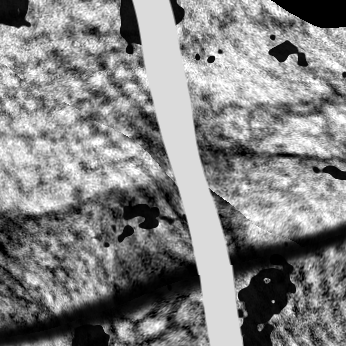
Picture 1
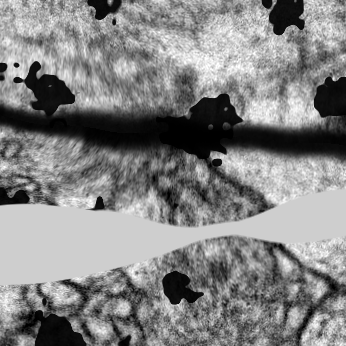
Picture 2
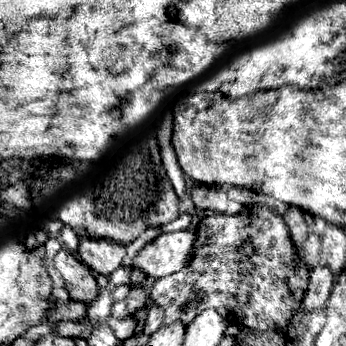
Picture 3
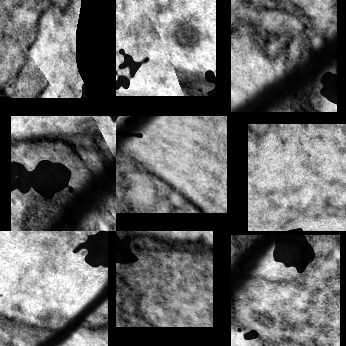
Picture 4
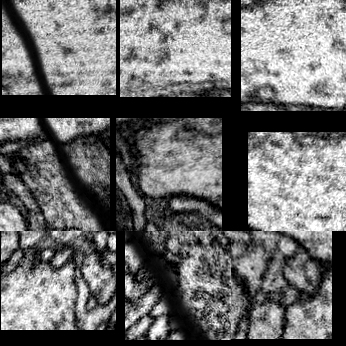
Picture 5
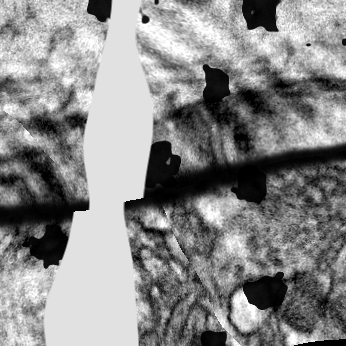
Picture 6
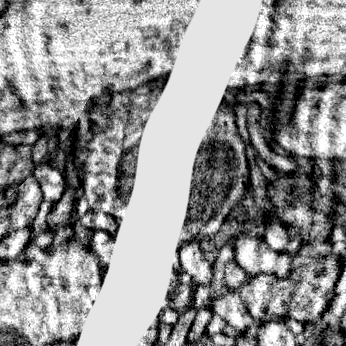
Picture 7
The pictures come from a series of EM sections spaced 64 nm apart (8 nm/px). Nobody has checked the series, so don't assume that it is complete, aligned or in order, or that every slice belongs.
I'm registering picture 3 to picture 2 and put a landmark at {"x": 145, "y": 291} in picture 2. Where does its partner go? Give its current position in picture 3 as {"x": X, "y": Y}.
{"x": 158, "y": 273}

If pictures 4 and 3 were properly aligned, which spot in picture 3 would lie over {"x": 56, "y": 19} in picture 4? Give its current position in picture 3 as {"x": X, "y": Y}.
{"x": 345, "y": 297}

